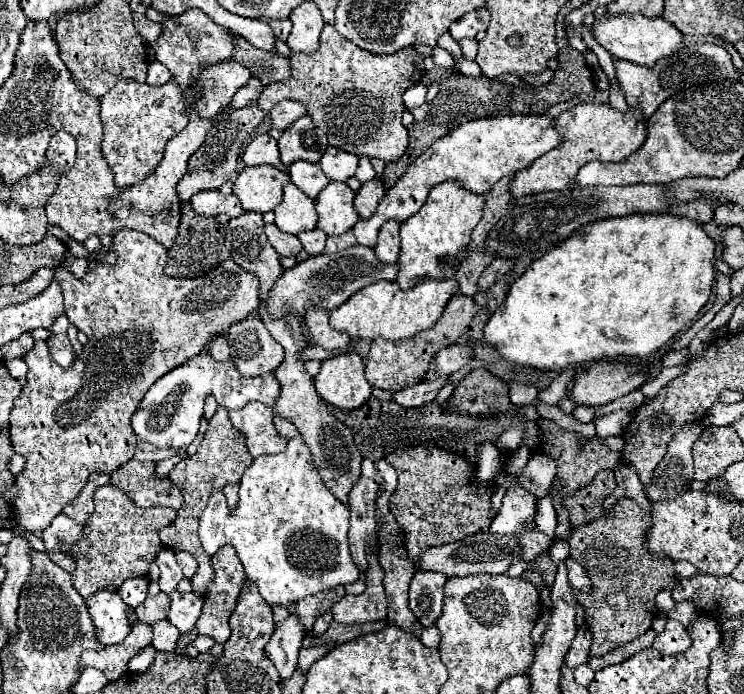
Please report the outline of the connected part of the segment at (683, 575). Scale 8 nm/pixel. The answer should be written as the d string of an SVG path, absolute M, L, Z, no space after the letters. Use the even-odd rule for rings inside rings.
M677 561L675 563L675 573L677 573L677 579L691 579L695 573L697 573L697 567L691 565L689 561Z

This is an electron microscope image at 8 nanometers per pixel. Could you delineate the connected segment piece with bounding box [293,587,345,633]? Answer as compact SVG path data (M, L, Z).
M337 587L337 589L325 591L321 595L301 599L301 603L297 603L293 607L293 613L297 615L297 619L301 619L301 625L305 627L305 633L311 633L311 627L317 621L317 617L327 613L333 607L333 603L337 603L343 595L345 595L345 589Z

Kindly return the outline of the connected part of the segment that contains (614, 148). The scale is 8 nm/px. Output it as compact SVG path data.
M581 103L569 111L563 111L555 117L553 127L561 135L561 145L545 153L543 157L535 159L529 167L517 171L511 179L509 191L513 197L537 195L545 191L563 191L575 185L577 171L597 159L597 161L625 161L647 139L645 119L639 109L629 109L625 115L611 109L609 105L595 105L595 103Z

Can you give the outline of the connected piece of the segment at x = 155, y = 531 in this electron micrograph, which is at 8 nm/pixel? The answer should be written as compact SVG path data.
M103 485L95 491L95 511L89 515L83 535L75 541L69 549L75 561L73 587L83 595L89 597L101 589L119 589L125 579L143 577L149 573L149 565L155 555L161 551L159 531L173 523L177 511L171 507L151 507L143 509L133 505L133 501L125 495L125 491Z

